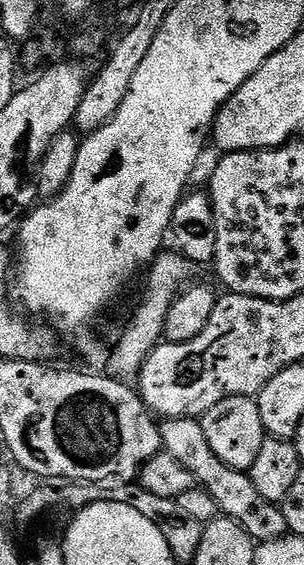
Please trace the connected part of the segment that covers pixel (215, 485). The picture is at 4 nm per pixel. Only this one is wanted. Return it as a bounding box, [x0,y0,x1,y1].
[159,420,288,542]

